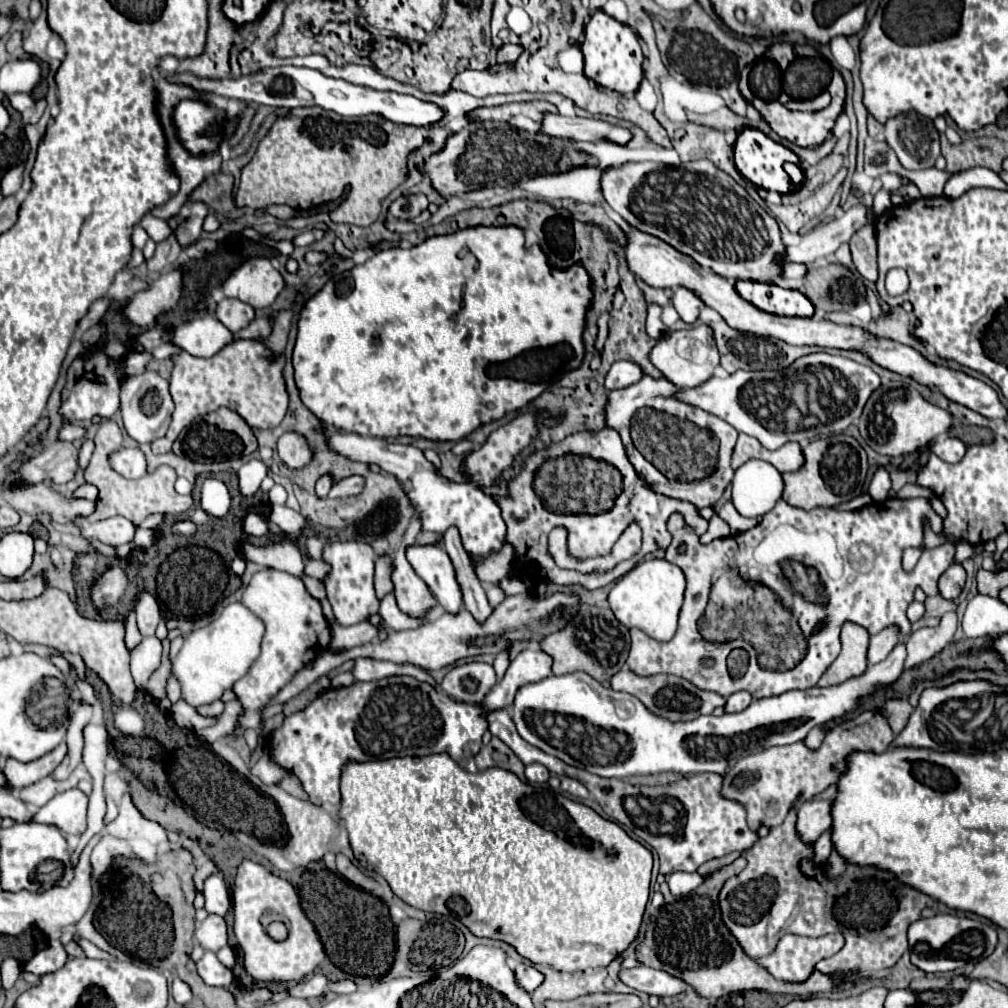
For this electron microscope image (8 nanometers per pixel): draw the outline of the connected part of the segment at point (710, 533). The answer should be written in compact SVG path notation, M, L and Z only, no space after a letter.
M713 515L709 519L709 529L701 535L701 541L703 543L709 543L713 539L719 539L719 537L729 537L731 531L729 531L729 525L719 517L719 515Z

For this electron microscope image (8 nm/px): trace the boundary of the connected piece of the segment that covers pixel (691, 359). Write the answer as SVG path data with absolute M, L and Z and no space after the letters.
M697 325L685 331L669 331L669 335L661 335L657 345L651 351L653 365L667 377L671 383L683 389L693 389L713 377L719 367L719 353L713 341L713 331L707 325Z

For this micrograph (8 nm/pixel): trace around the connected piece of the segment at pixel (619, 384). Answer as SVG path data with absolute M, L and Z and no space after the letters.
M615 361L605 377L605 389L625 389L643 377L643 369L633 361Z

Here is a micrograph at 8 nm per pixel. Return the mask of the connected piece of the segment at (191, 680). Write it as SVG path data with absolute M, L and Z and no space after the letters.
M241 603L229 605L221 617L203 629L185 637L185 643L173 659L173 675L181 681L181 693L193 707L217 701L233 681L241 679L249 665L257 659L265 627Z

